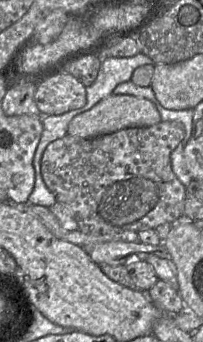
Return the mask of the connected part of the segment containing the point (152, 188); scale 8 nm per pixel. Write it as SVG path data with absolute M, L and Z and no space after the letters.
M162 120L149 127L125 128L95 138L80 138L67 134L47 146L41 161L41 173L57 201L72 211L78 223L78 230L83 233L112 234L155 229L183 217L186 187L171 167L171 153L183 137L184 127L181 122Z

